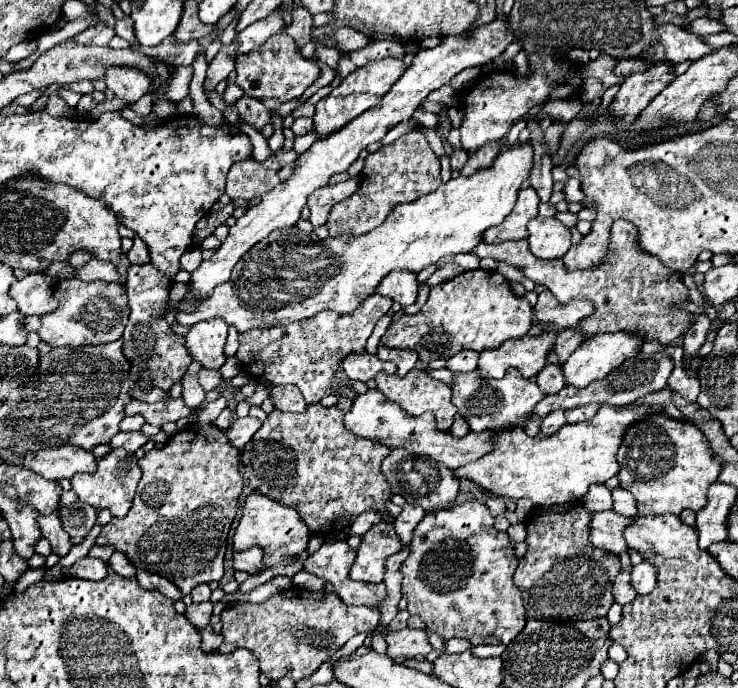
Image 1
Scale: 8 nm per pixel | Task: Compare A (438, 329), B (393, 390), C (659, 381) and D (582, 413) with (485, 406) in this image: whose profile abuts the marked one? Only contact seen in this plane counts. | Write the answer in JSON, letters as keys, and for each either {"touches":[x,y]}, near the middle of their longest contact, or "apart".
{"A":"apart","B":{"touches":[451,399]},"C":{"touches":[535,406]},"D":"apart"}

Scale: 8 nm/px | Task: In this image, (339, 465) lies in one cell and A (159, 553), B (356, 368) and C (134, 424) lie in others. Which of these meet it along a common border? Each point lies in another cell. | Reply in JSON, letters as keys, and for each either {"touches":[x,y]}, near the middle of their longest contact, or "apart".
{"A":{"touches":[241,467]},"B":"apart","C":"apart"}

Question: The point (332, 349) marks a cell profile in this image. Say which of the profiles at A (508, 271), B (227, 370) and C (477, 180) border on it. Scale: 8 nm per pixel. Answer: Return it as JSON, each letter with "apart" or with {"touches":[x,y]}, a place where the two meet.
{"A":"apart","B":{"touches":[239,363]},"C":{"touches":[309,317]}}

